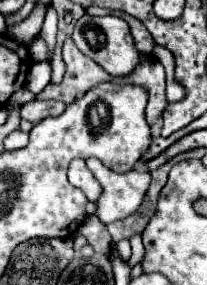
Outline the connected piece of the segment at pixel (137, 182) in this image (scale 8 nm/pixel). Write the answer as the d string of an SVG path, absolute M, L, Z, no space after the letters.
M86 159L86 165L104 189L102 197L98 199L98 217L102 223L126 219L142 205L144 195L150 187L150 173L114 173L98 159Z

